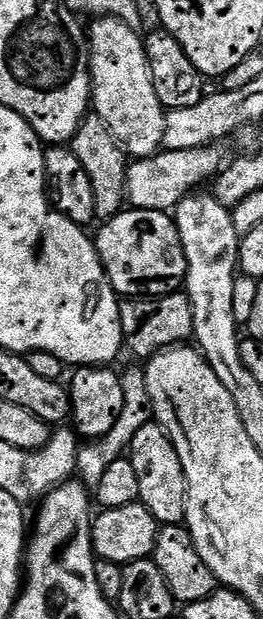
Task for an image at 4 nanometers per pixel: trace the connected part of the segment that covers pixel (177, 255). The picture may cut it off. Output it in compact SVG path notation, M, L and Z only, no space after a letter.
M126 208L114 218L105 219L99 226L102 227L96 233L98 255L115 294L139 300L162 298L165 294L179 293L185 287L188 260L184 256L184 244L180 244L180 232L167 211Z

